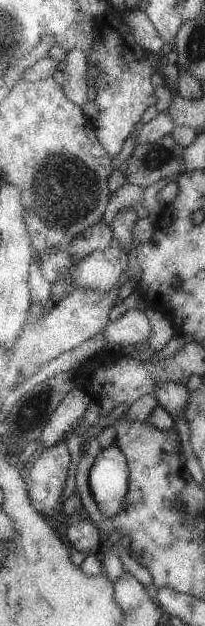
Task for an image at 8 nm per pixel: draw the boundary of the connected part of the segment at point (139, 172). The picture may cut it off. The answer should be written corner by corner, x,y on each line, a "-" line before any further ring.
171,134
156,142
137,144
124,163
128,182
146,188
153,184
176,181
182,171
181,146

